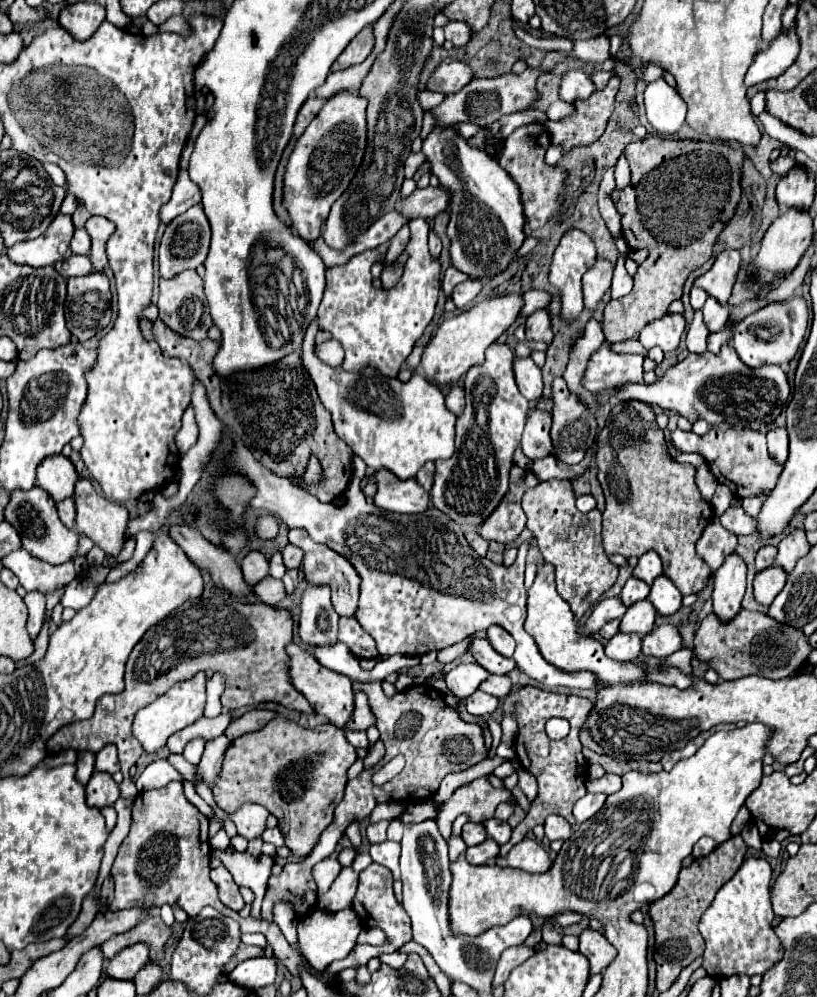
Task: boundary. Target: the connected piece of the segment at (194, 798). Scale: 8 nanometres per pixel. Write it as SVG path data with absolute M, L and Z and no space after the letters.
M182 781L182 783L184 783L184 793L186 793L186 797L188 797L188 799L190 799L190 801L192 801L208 819L214 817L214 811L206 805L206 801L202 801L202 797L196 793L196 789L190 785L190 781Z

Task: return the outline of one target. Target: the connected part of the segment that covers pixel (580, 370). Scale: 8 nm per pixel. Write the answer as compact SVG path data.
M594 317L586 323L584 331L582 331L582 337L578 337L578 341L574 343L572 351L570 351L570 361L568 361L568 367L564 371L564 379L568 383L568 389L578 395L582 399L582 403L587 408L593 408L597 405L596 395L586 391L584 385L582 385L582 379L584 379L584 373L586 373L586 367L588 367L588 361L592 357L592 353L606 341L604 337L604 331L602 331L602 323L596 321Z

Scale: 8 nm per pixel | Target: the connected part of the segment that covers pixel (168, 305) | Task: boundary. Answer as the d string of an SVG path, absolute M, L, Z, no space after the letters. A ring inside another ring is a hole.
M192 269L178 273L172 279L160 279L160 299L158 299L160 319L176 333L186 335L194 341L206 339L206 331L212 327L212 317L208 313L206 297L204 297L204 281Z

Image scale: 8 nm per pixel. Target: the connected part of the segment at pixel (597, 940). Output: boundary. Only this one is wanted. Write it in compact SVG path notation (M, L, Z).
M594 929L582 931L580 951L590 961L590 975L602 973L612 963L612 959L616 957L614 945L610 945L608 939L600 931L594 931Z

